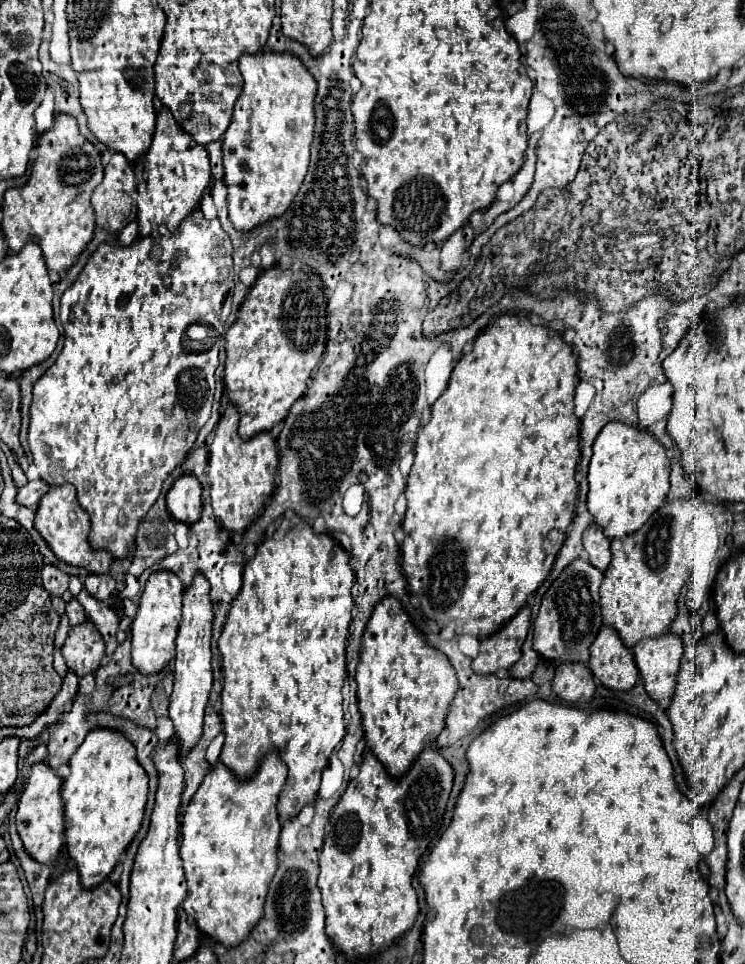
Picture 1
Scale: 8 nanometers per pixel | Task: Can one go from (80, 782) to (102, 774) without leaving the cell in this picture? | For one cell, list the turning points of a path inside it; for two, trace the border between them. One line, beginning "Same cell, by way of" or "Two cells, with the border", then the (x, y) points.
Same cell, by way of (88, 784)

